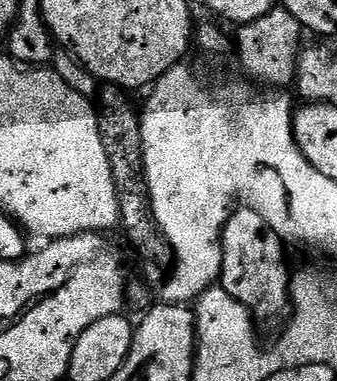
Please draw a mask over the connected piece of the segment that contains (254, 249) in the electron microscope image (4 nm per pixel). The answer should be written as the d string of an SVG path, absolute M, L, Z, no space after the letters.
M241 206L224 219L222 241L222 269L218 280L230 297L243 303L252 312L253 320L268 323L283 313L290 303L288 263L284 260L285 240L271 231L261 215Z

